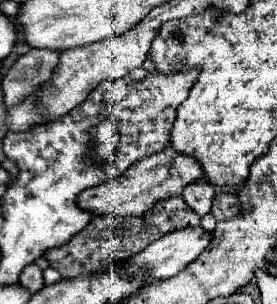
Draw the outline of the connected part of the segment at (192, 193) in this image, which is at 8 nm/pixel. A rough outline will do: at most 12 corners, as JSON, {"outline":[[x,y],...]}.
{"outline":[[205,179],[187,185],[183,199],[199,217],[211,211],[215,189]]}

